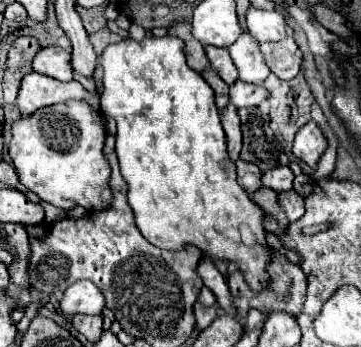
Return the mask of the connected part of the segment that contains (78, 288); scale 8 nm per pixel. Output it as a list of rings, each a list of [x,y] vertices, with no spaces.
[[[80,279],[64,291],[64,299],[60,301],[60,309],[68,317],[74,317],[78,313],[98,315],[104,309],[104,297],[92,281]]]

